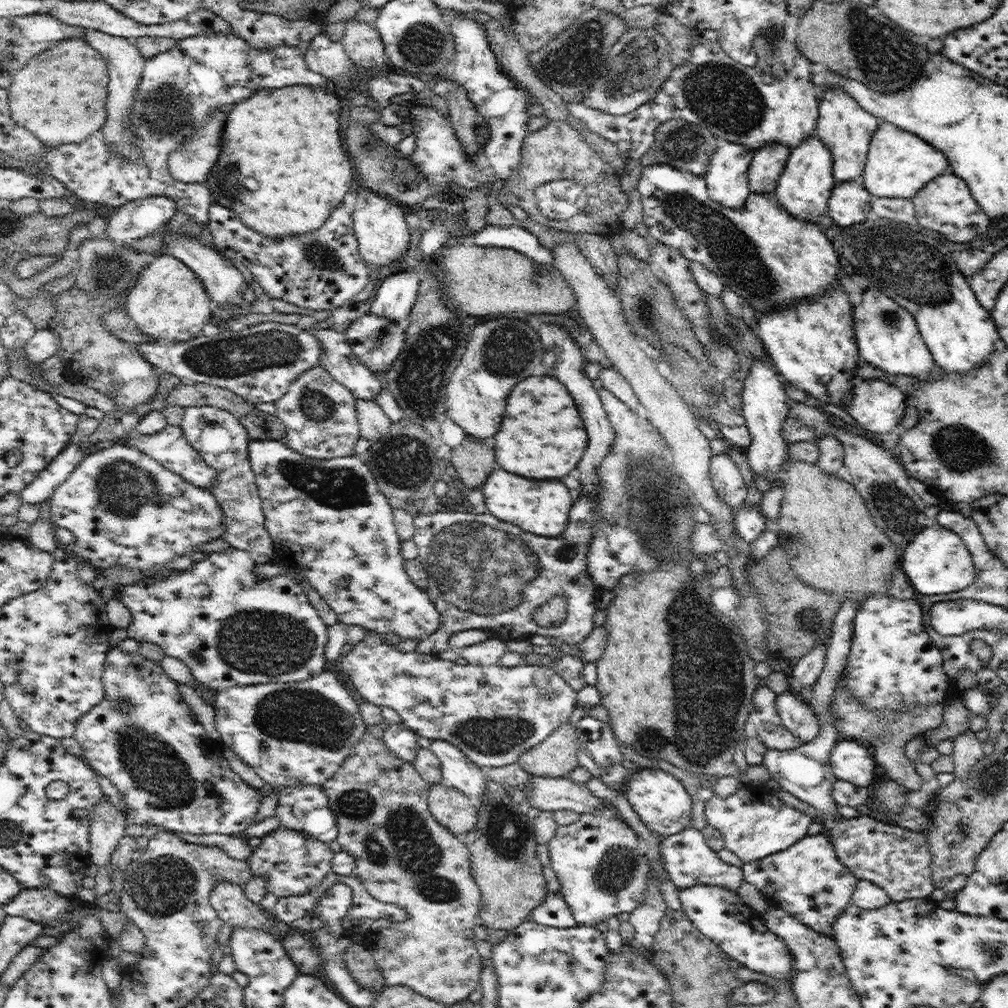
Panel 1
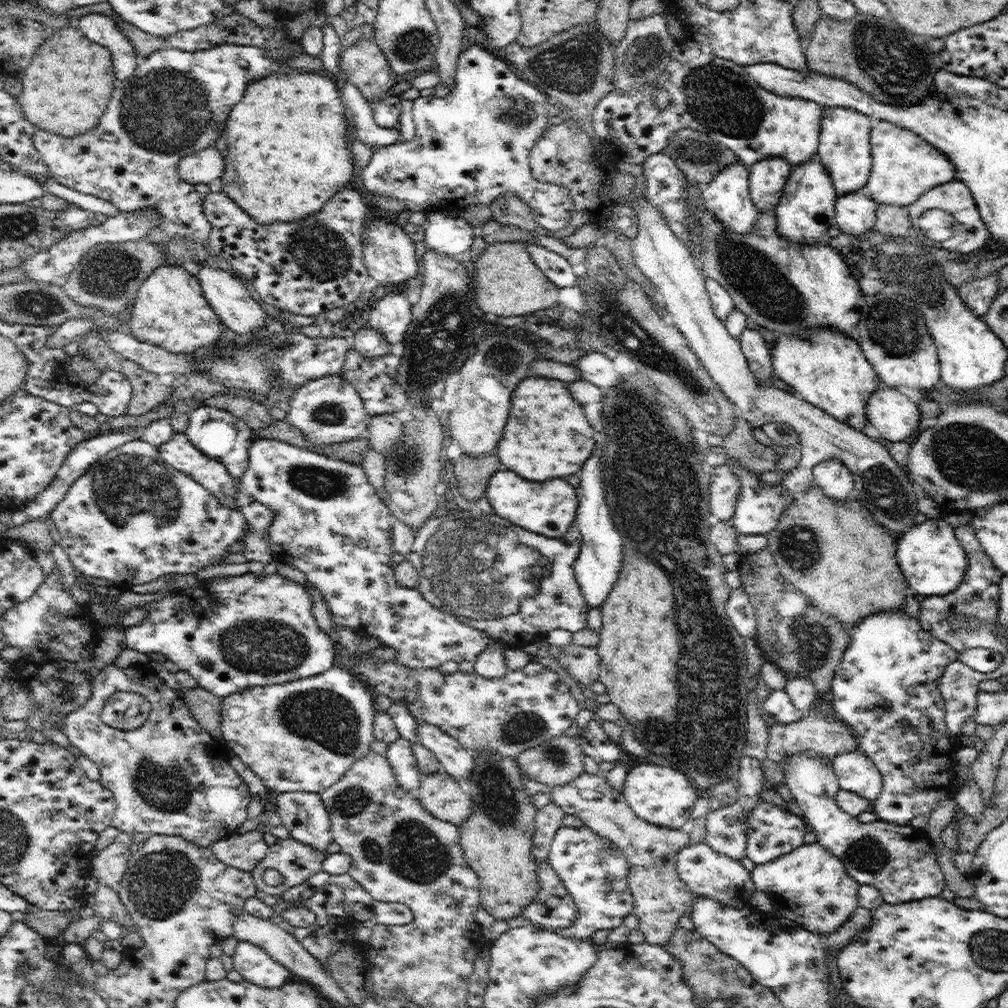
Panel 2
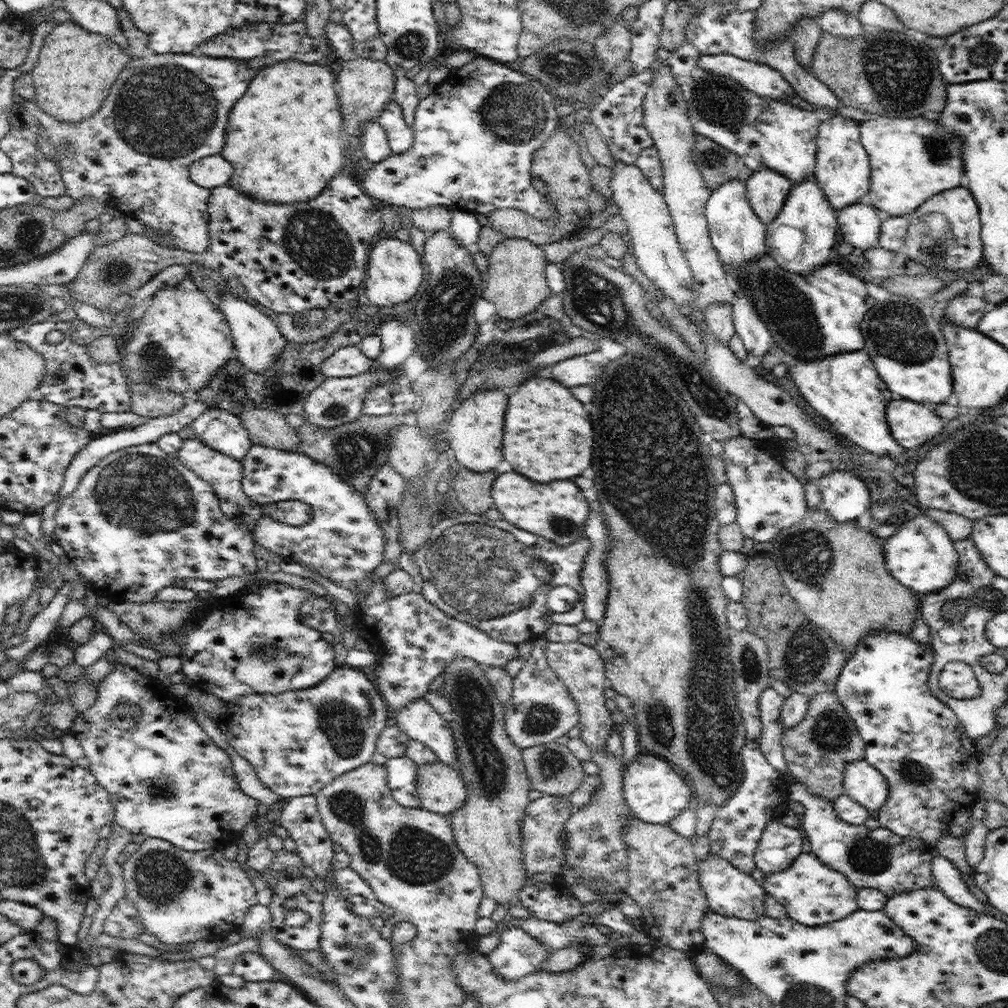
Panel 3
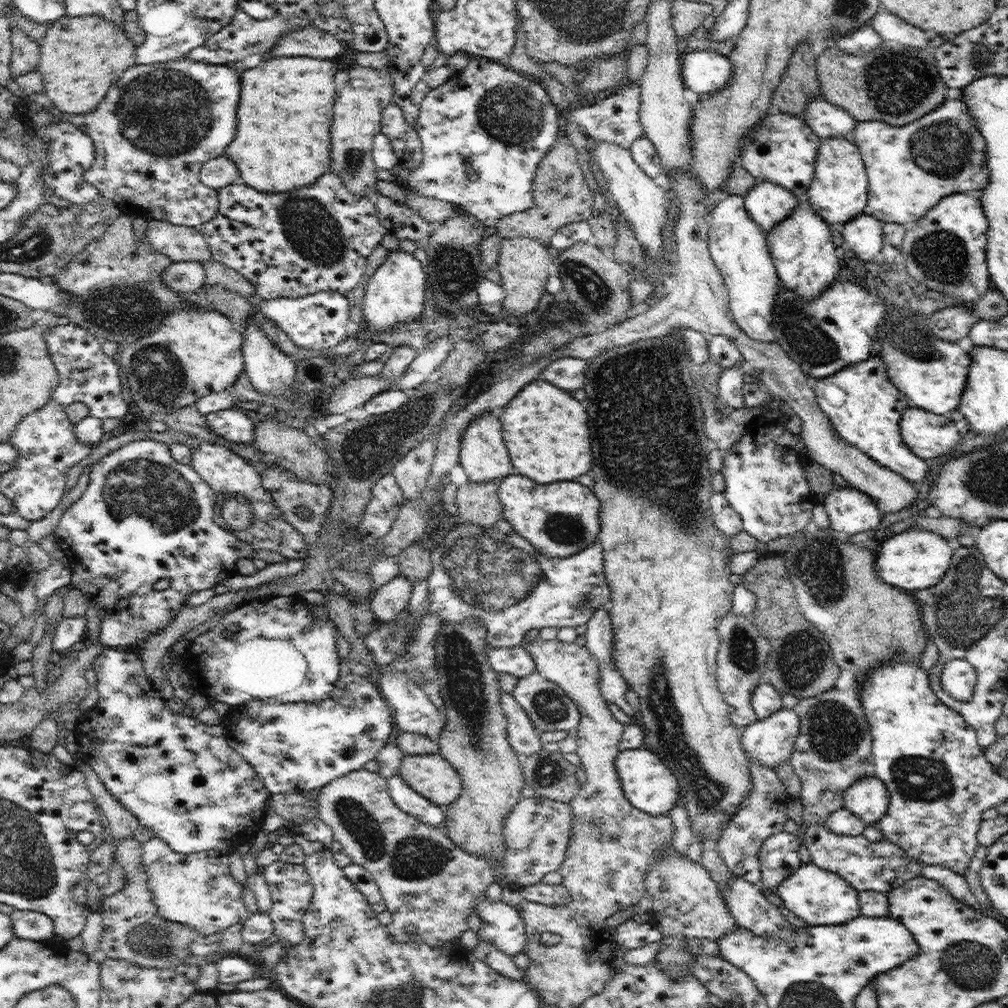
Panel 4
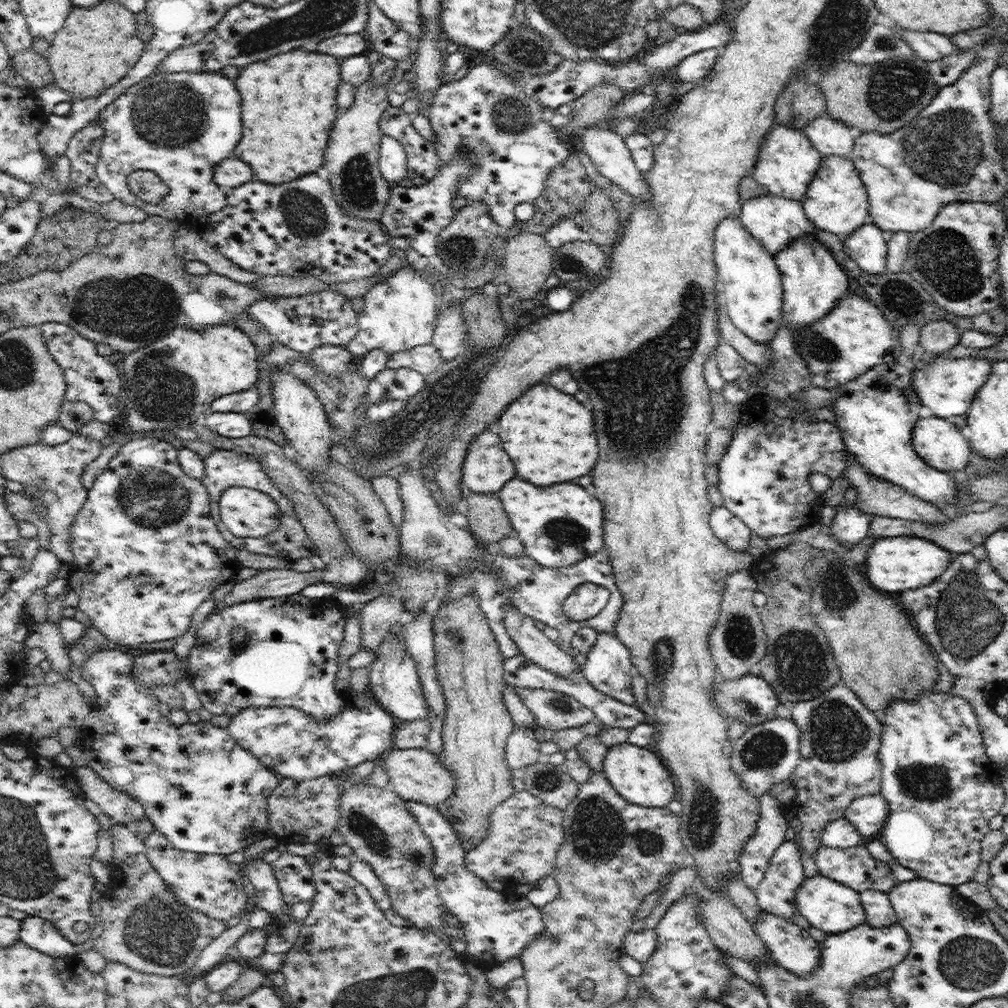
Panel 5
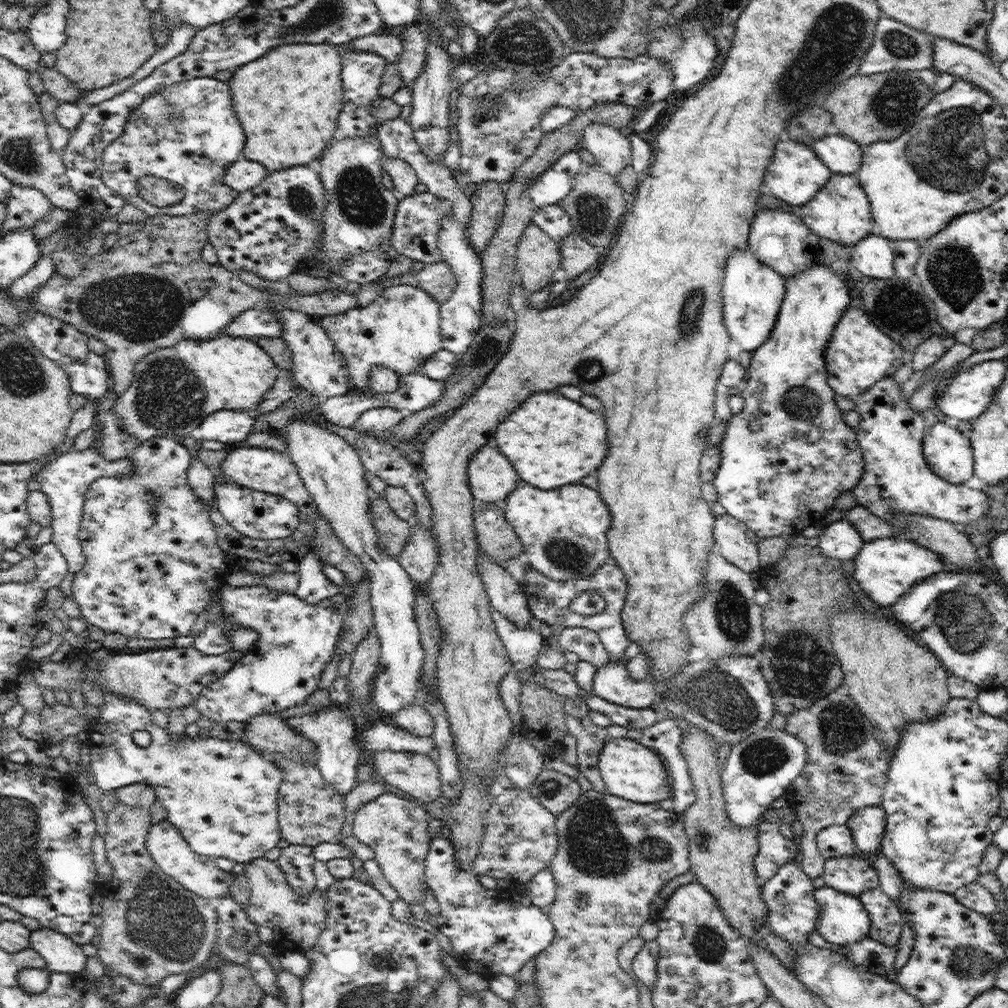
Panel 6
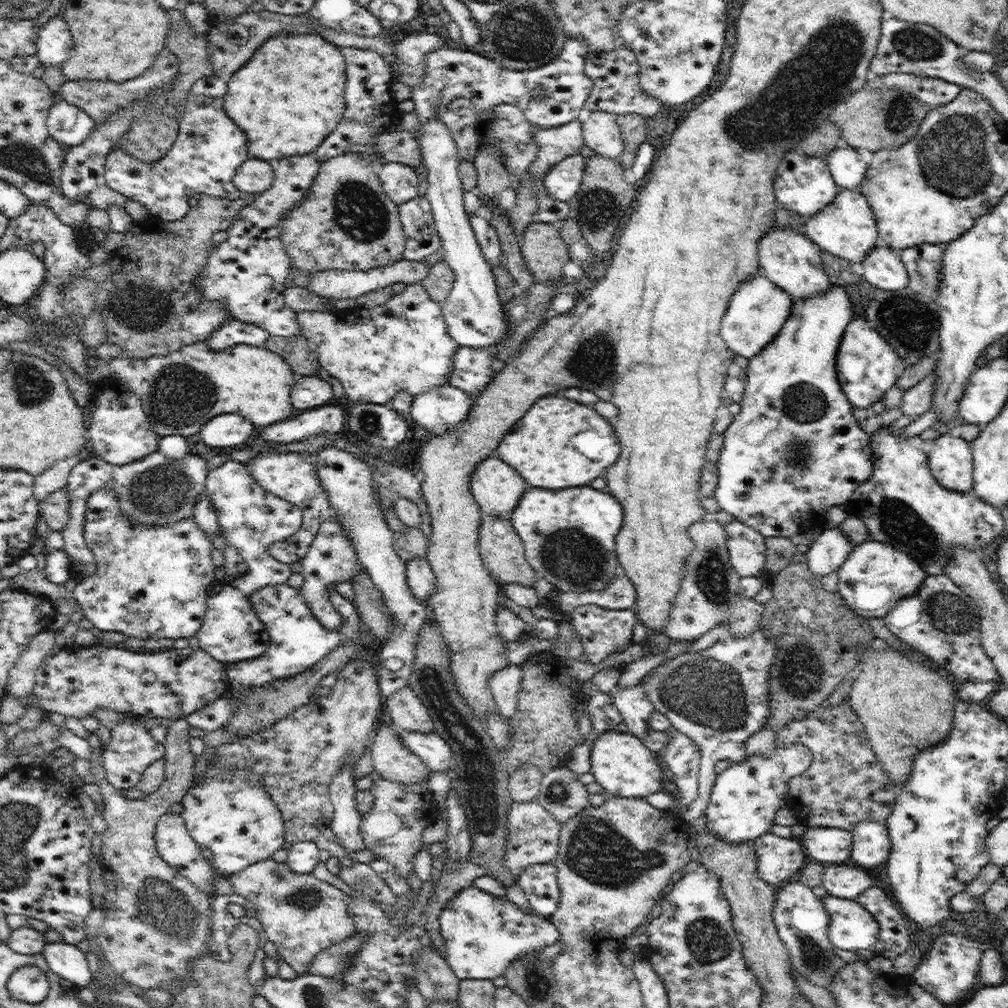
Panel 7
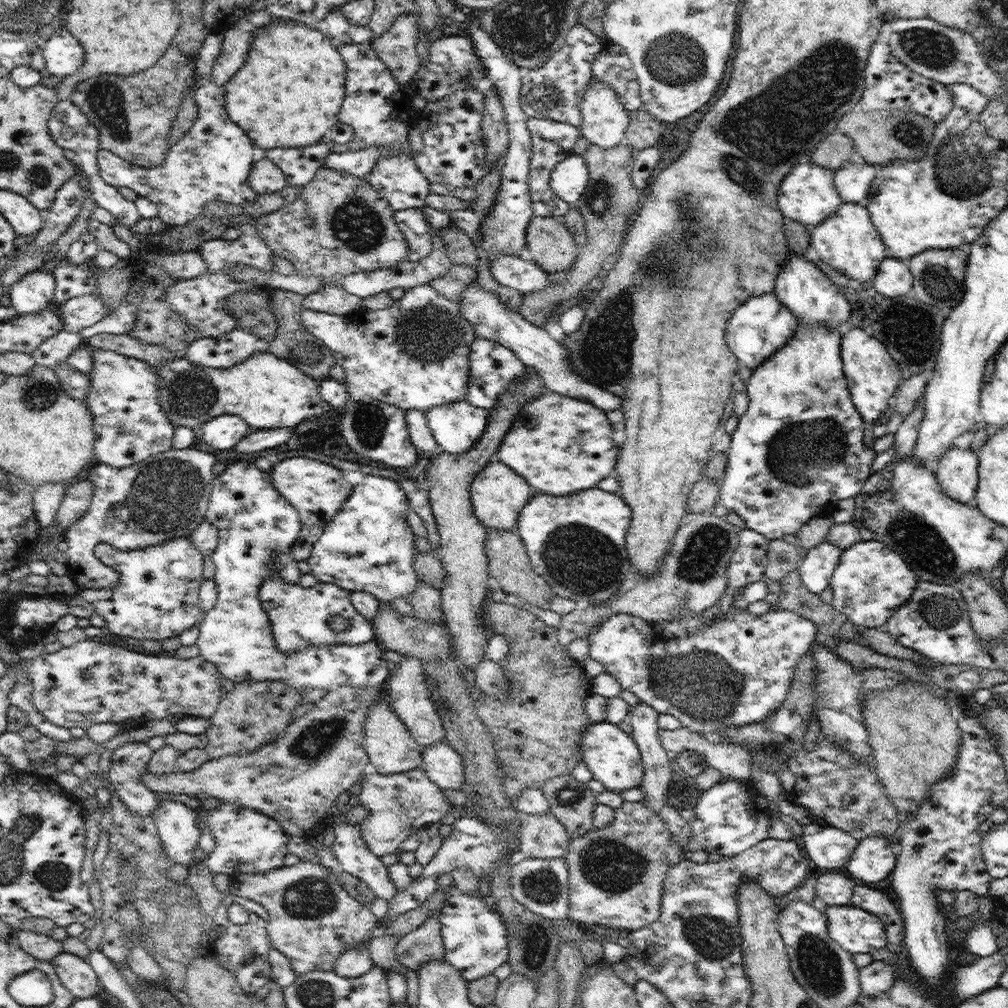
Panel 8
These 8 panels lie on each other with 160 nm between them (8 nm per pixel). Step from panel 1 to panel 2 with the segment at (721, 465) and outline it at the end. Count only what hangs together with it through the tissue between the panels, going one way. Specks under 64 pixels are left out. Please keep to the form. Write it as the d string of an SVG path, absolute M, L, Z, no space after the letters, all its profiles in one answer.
M723 464L722 466L713 467L711 472L709 505L711 514L716 515L720 521L731 521L735 513L735 506L740 492L739 478L732 472L732 469Z

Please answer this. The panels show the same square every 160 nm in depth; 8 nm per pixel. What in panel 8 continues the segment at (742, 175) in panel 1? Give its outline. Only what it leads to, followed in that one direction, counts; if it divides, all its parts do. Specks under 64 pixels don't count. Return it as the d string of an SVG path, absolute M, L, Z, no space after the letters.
M775 293L752 297L742 303L728 321L726 344L743 366L758 368L797 334L798 324L798 318L778 300Z

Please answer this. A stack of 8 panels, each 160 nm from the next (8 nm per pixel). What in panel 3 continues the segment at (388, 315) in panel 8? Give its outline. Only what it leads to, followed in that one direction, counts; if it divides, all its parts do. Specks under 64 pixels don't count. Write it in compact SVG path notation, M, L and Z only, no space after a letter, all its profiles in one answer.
M397 237L380 239L368 256L367 278L362 285L362 297L378 307L408 302L416 295L424 278L423 262L420 262L420 258L410 243L402 242Z

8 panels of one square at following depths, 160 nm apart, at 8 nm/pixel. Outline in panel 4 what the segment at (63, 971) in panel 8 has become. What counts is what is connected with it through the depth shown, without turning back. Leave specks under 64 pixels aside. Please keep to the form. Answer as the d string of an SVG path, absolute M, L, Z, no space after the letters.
M13 909L9 915L16 937L24 940L48 940L55 942L55 926L53 920L34 910Z

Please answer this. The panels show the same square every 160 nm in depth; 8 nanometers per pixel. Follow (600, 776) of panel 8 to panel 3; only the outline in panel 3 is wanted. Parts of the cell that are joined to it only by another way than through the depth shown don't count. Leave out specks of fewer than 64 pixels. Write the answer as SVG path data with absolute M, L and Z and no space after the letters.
M639 753L626 766L622 790L632 816L650 824L669 824L682 810L693 806L693 792L686 785L684 776L678 775L666 760L657 758L656 755Z

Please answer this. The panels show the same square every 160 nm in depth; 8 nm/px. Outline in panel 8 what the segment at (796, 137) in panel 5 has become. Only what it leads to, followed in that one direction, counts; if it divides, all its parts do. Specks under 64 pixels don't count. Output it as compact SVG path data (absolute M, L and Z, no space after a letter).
M809 159L793 166L777 190L777 203L783 215L810 228L824 222L831 214L834 214L843 199L836 190L833 173L832 170L818 166Z

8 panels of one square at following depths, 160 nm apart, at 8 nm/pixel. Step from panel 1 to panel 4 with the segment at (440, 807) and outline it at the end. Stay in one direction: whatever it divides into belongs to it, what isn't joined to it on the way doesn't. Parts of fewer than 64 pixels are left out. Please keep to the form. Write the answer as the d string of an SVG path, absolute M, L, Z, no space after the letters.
M404 754L398 775L418 795L441 807L454 804L462 794L458 772L438 754Z

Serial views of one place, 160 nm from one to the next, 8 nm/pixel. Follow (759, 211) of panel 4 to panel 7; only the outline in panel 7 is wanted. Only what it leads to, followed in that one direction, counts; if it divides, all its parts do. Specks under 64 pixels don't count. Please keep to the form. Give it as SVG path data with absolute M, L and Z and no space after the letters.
M775 225L758 242L758 264L762 273L774 282L774 285L790 294L793 301L798 302L803 298L818 297L832 289L832 282L828 280L822 268L820 252L818 245L814 245L804 232Z

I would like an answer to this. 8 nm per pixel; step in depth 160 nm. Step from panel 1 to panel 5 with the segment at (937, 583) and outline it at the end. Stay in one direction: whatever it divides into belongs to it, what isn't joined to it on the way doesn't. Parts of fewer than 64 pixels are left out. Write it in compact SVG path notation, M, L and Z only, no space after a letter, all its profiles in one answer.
M894 536L880 538L872 544L866 558L866 574L875 588L882 592L902 592L908 588L920 588L934 582L948 568L951 554L940 548L938 544L924 538L910 536Z

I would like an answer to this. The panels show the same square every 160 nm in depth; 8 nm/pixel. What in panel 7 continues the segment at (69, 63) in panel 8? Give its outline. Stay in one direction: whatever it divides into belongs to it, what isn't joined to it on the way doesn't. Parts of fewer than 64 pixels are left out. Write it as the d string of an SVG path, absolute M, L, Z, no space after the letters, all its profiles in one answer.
M62 12L51 18L44 28L38 33L38 41L36 41L36 55L40 62L45 66L61 66L66 60L70 58L72 50L74 49L74 42L70 30L68 30L68 24L64 22L64 18L60 16Z

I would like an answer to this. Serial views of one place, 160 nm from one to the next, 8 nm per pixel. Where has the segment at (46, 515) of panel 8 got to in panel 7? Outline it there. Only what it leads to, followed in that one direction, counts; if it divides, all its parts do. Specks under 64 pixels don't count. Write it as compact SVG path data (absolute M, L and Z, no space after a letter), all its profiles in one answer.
M79 453L71 456L70 458L58 460L52 466L42 471L42 474L35 476L33 495L37 500L47 500L53 492L66 487L70 471L85 456L85 454Z

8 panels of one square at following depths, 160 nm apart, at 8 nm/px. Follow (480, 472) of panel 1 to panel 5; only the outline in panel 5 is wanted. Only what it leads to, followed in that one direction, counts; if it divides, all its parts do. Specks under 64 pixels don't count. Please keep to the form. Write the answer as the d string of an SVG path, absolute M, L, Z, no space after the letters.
M468 491L464 493L468 501L468 527L467 529L475 538L485 544L495 545L502 538L506 538L513 531L512 524L508 518L507 512L503 507L502 501L496 492L479 492Z

